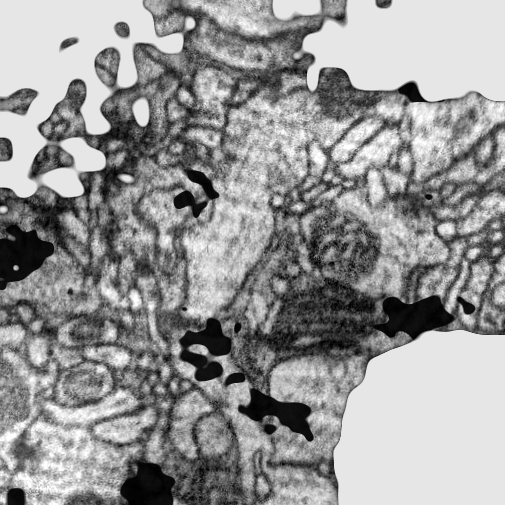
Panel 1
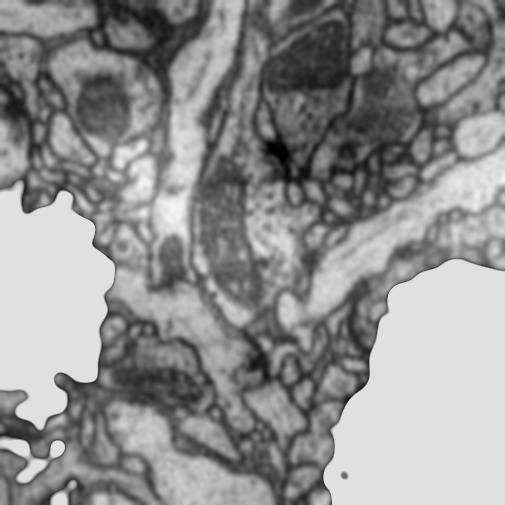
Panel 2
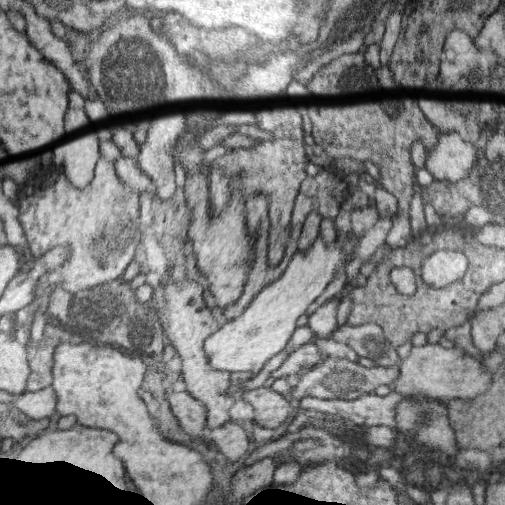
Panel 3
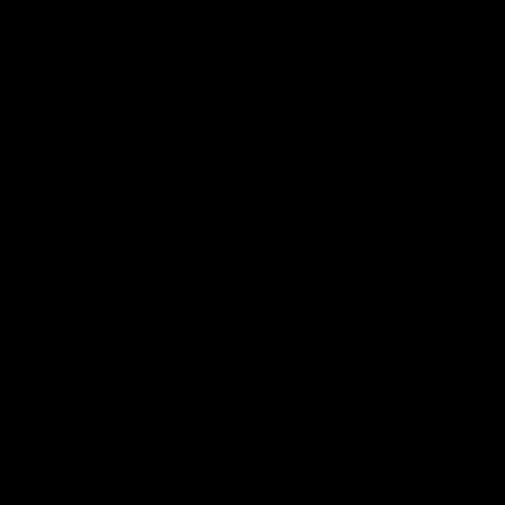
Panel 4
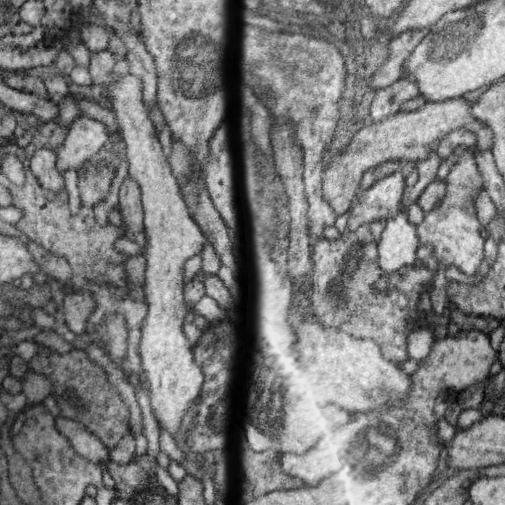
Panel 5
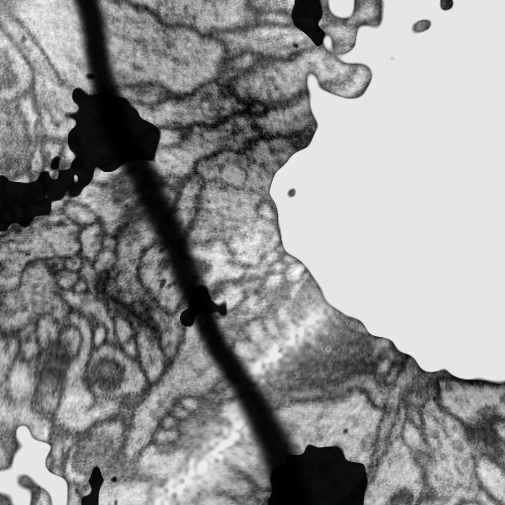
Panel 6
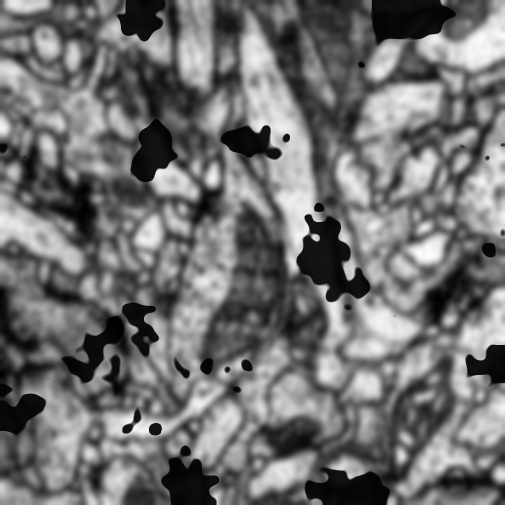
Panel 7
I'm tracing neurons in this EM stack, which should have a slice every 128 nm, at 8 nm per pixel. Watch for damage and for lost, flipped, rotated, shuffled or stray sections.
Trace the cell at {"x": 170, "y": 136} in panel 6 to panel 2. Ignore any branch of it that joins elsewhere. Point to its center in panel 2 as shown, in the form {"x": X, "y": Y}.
{"x": 140, "y": 188}

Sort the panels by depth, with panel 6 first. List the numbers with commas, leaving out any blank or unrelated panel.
6, 1, 3, 2, 7, 5

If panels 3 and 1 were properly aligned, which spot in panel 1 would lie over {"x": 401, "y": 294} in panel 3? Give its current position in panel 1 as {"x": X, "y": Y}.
{"x": 54, "y": 275}

